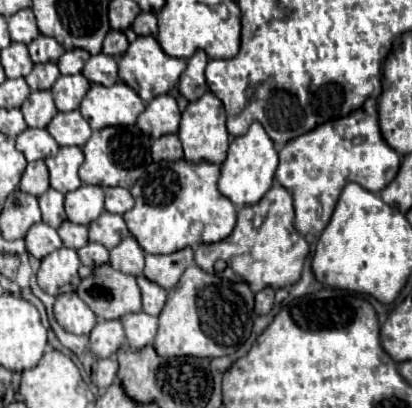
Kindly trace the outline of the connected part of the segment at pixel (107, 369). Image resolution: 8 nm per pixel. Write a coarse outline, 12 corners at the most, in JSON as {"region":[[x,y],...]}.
{"region":[[111,359],[93,365],[93,381],[109,385],[115,377]]}

